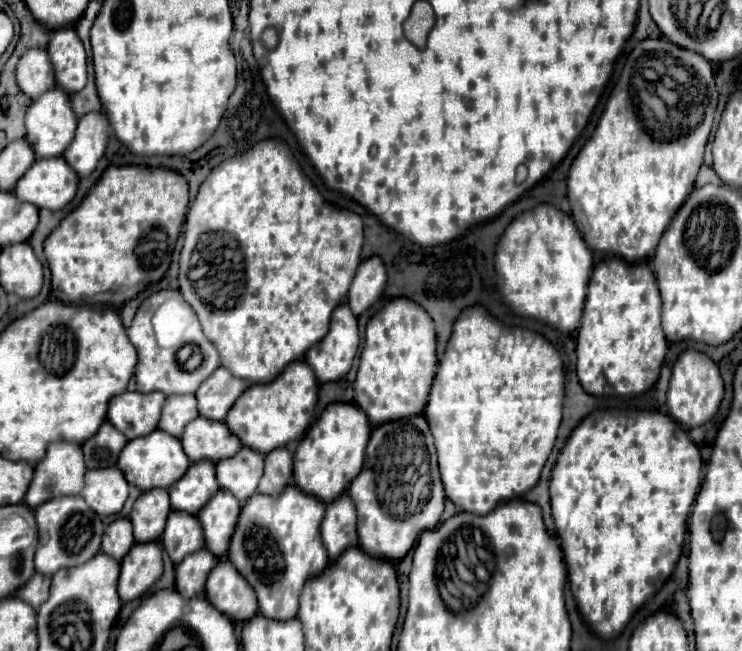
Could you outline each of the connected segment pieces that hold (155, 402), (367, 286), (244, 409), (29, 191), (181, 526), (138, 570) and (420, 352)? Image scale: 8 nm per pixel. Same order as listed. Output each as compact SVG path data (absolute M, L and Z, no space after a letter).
M124 392L110 400L108 420L126 436L126 440L146 436L158 428L164 400L166 396L162 392Z
M378 256L364 260L348 292L348 306L354 316L364 314L386 290L386 268Z
M306 362L288 364L286 370L268 384L252 384L228 412L226 426L240 438L242 446L266 456L276 448L284 448L288 442L300 440L310 428L314 408L318 402L318 380Z
M64 158L36 160L30 170L18 180L14 196L22 202L30 202L36 208L62 210L72 202L78 190L78 174L66 164Z
M172 512L162 534L162 544L172 564L178 564L182 556L186 556L186 552L196 552L198 548L204 548L202 526L198 524L198 518L190 516L188 512Z
M158 542L134 544L120 562L118 596L124 602L136 600L162 576L162 548Z
M396 298L388 302L376 316L370 318L366 326L366 340L360 354L360 368L354 382L354 404L366 412L372 426L382 426L394 420L404 420L406 416L420 416L428 404L428 394L432 380L436 376L436 332L430 316L406 298Z

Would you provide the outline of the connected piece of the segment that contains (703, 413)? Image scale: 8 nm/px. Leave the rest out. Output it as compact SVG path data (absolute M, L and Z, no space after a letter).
M686 350L674 364L672 368L672 378L670 378L670 388L668 388L668 414L682 424L684 428L696 428L704 426L714 418L714 414L720 408L720 402L724 398L724 382L720 378L718 366L700 352Z

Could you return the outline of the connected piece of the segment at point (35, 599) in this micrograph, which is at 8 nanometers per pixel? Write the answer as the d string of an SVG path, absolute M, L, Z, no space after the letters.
M38 572L30 578L28 584L24 584L16 592L16 596L20 600L26 600L26 604L30 604L34 610L38 610L46 602L48 594L50 594L50 576L42 576Z

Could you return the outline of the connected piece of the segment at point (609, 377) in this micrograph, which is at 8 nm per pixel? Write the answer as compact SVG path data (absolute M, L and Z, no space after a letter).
M612 258L600 262L588 284L582 326L576 342L576 372L592 396L636 396L650 390L668 350L662 332L662 300L654 272L646 262L626 264Z

